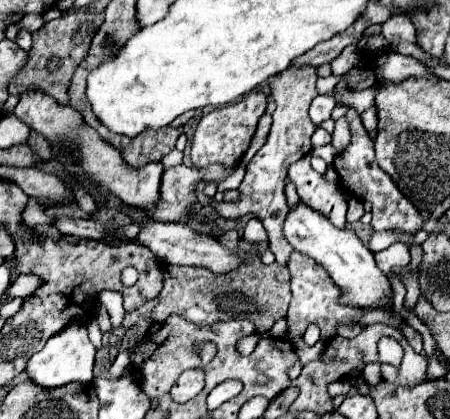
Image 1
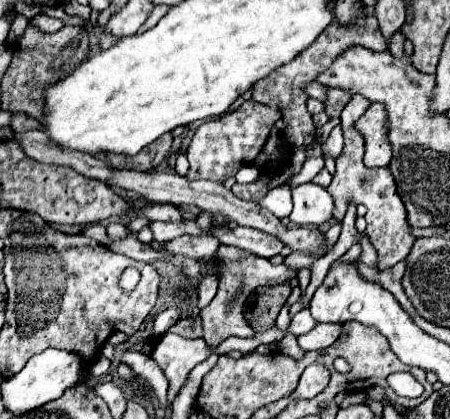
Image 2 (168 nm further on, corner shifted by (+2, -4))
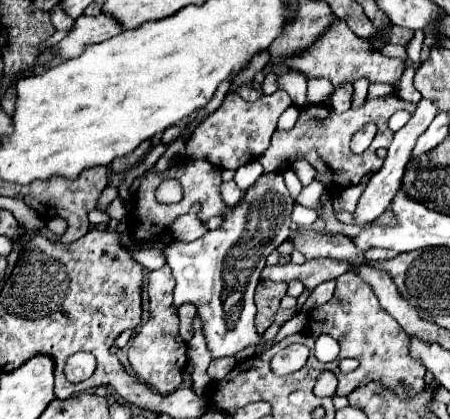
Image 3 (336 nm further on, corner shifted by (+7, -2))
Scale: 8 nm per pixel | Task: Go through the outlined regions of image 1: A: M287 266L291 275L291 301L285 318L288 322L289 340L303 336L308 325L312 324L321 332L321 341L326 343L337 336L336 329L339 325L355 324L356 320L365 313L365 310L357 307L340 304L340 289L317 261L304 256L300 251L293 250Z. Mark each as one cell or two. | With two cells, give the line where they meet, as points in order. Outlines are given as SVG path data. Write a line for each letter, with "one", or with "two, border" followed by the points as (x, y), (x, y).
A: one

